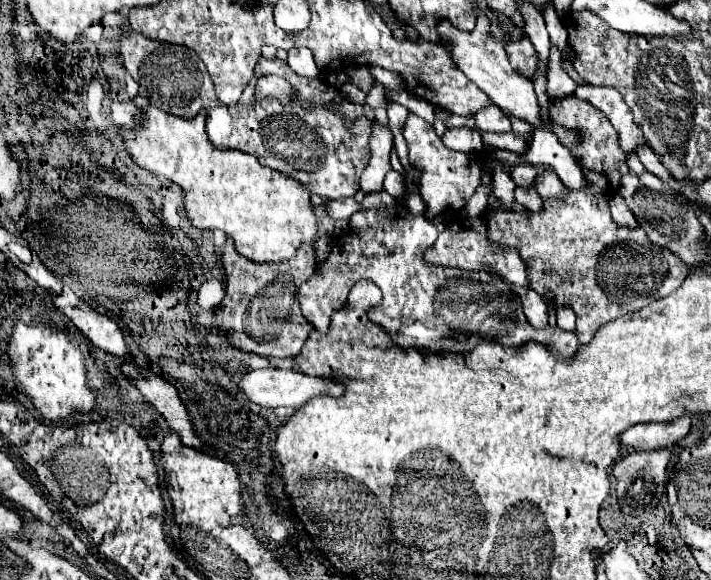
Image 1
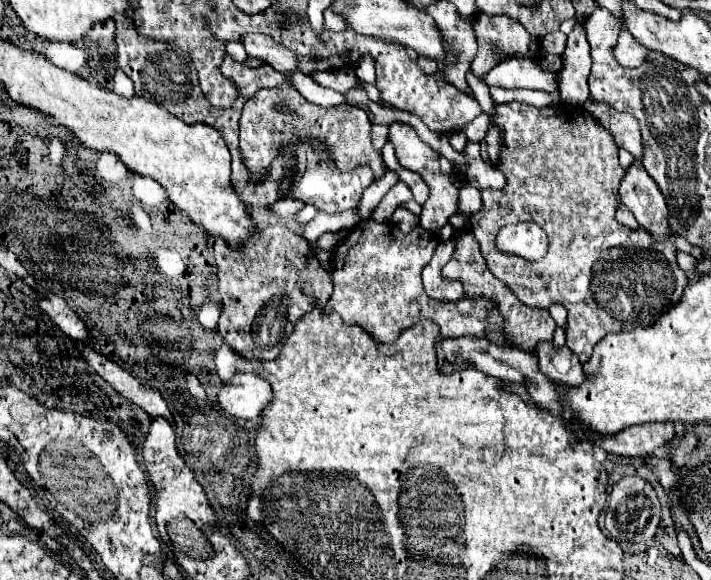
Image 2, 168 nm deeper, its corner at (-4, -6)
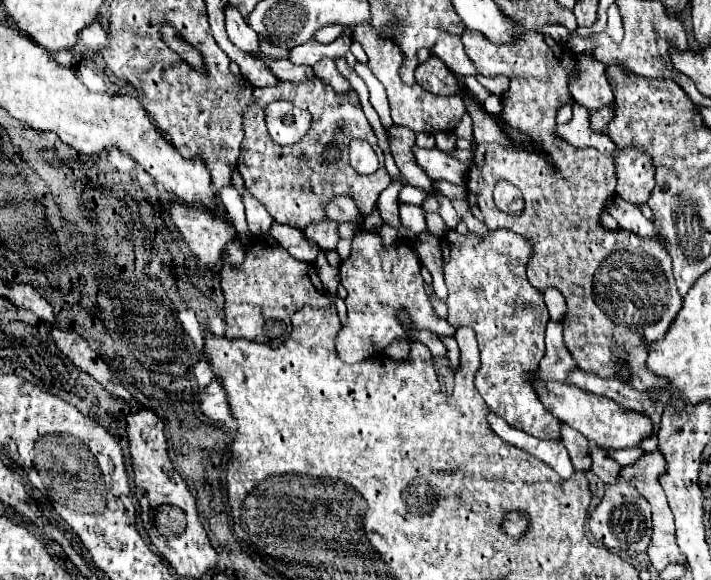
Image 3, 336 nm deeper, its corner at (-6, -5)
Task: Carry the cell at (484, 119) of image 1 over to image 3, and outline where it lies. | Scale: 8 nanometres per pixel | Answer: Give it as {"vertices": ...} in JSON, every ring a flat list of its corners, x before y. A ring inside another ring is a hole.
{"vertices":[[441,34,435,42,435,46,431,48,431,52,435,56,439,56,453,72,461,72,463,76,477,76,477,70,475,70,471,58,467,56,463,42,459,38]]}

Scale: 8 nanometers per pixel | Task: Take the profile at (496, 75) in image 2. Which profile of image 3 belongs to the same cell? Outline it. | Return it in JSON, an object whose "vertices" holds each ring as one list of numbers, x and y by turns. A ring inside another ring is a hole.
{"vertices":[[477,76,477,80,487,88,491,90,493,94,503,94,507,88,509,88,509,82,505,76,497,76,497,78,485,78,485,76]]}

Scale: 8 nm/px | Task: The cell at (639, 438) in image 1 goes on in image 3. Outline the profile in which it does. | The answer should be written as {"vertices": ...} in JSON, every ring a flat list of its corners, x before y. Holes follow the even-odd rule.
{"vertices":[[533,376,533,386,535,392,539,394,541,402,545,404,545,408,557,416,559,420,567,422,571,428,575,428,577,432,581,432,591,444,605,448,605,450,623,450,623,448,633,448,639,446,645,438,653,436,653,420,647,414,635,412,635,410,627,410,623,406,619,406,617,402,603,398,603,396,595,396,591,392,579,390,577,386,571,386,567,382,543,382,539,380,539,376]]}

